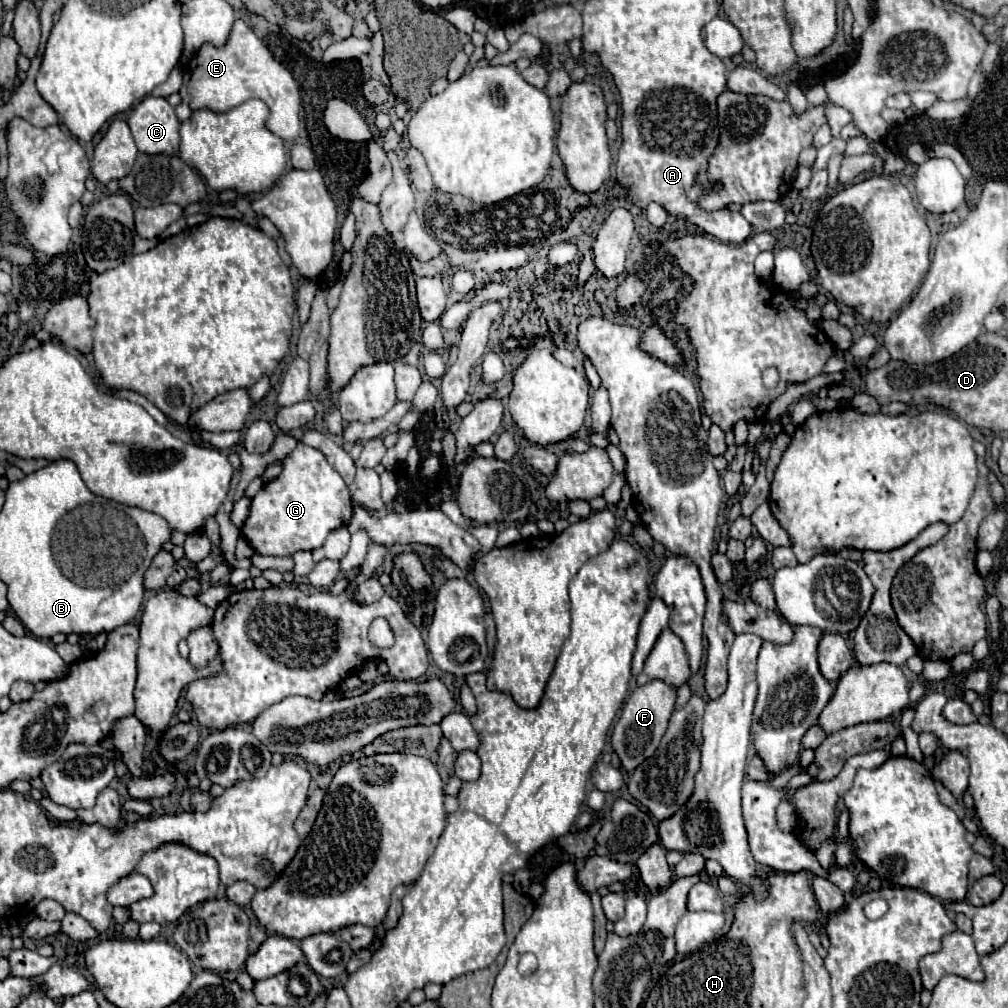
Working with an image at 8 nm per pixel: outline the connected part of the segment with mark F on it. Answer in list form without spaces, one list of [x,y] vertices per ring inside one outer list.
[[[654,679],[654,681],[648,681],[646,685],[636,687],[632,691],[632,695],[628,697],[628,701],[622,709],[622,715],[616,721],[614,731],[612,731],[612,747],[618,753],[622,767],[628,773],[634,771],[644,759],[648,759],[656,751],[656,747],[668,727],[668,719],[674,711],[676,697],[678,697],[678,689],[662,679]]]

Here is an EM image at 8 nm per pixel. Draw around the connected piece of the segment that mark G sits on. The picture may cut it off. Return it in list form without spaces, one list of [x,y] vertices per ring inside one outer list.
[[[298,443],[284,459],[284,471],[268,481],[252,499],[242,537],[260,555],[290,557],[296,551],[312,551],[320,547],[326,535],[352,519],[354,503],[340,473],[328,465],[322,451]]]

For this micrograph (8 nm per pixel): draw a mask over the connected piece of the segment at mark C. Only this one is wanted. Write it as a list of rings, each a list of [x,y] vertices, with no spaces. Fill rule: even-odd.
[[[146,97],[130,113],[128,127],[132,129],[136,147],[146,155],[176,155],[180,147],[180,121],[174,107],[166,99]]]

